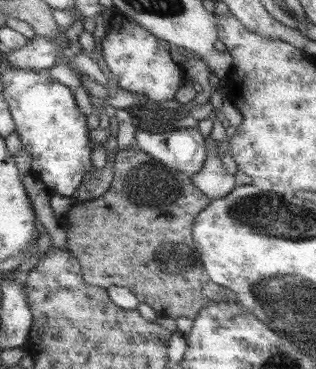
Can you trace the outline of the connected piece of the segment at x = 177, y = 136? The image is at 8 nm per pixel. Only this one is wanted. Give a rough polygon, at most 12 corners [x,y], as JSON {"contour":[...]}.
{"contour":[[137,126],[130,147],[187,175],[207,159],[197,127],[149,133]]}

